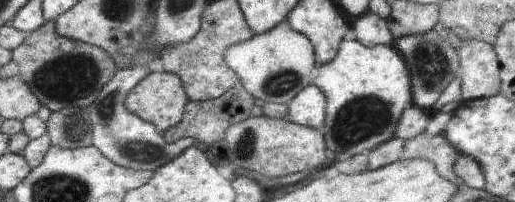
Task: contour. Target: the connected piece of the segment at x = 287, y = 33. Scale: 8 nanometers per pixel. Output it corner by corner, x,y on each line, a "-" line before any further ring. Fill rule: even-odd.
287,21
277,27
273,27
271,31
265,31
261,35
255,33
251,39
229,47
229,55
224,55
224,57
225,59
229,59
229,68
232,68
237,73
237,76
240,77
239,83
245,88
245,91
248,91
249,95
255,99
276,104
292,102
293,97
301,89
305,89
307,85
311,84
315,68
317,67
315,65
315,53
313,53
311,41
305,35
293,31
292,25

